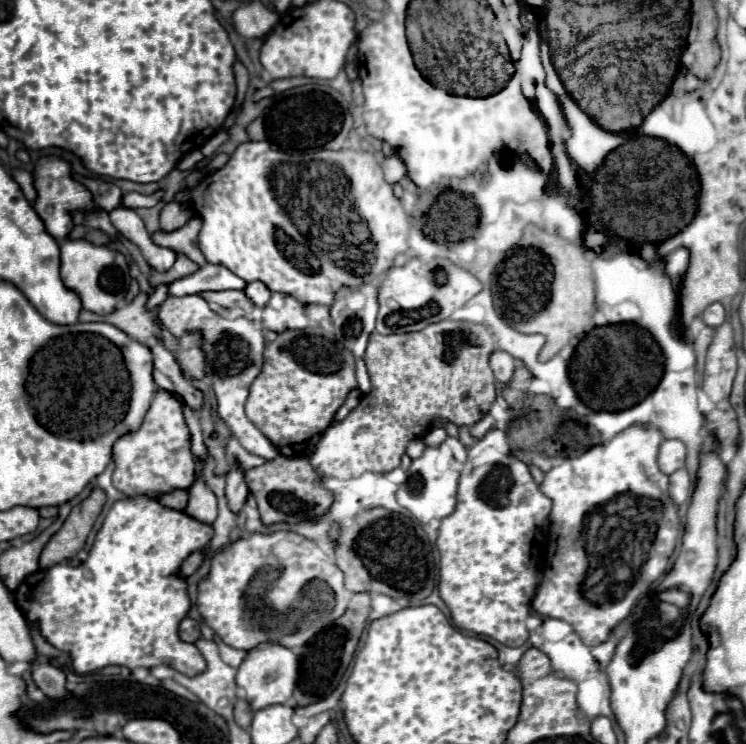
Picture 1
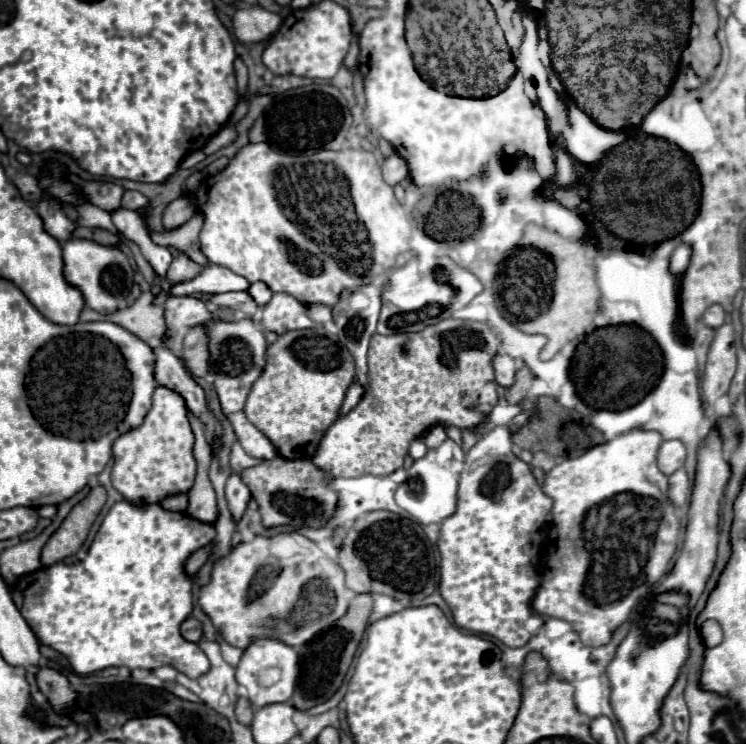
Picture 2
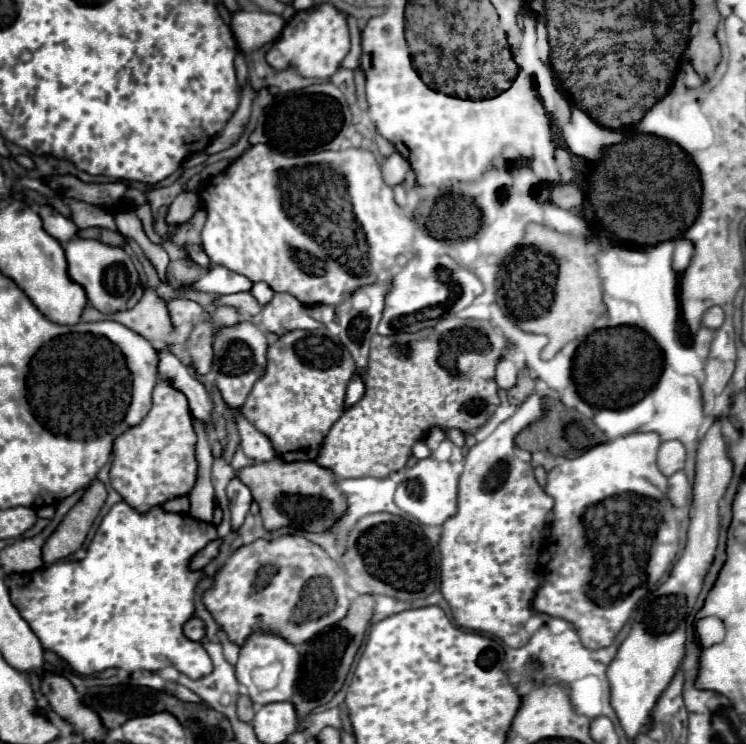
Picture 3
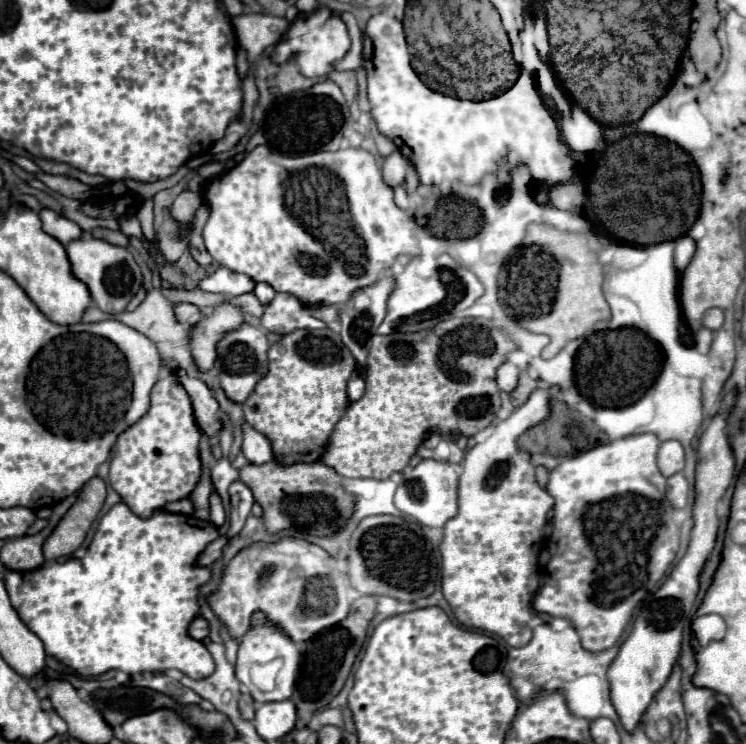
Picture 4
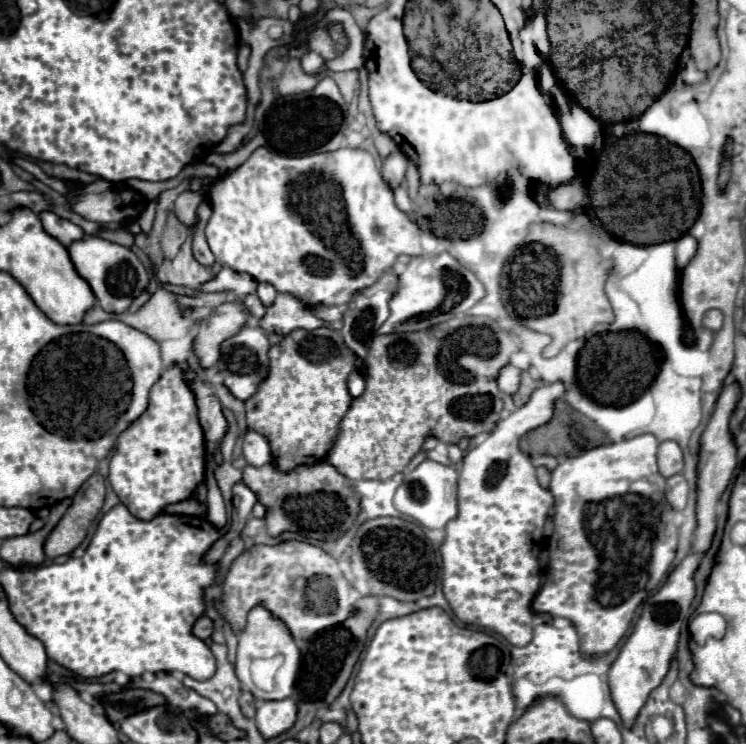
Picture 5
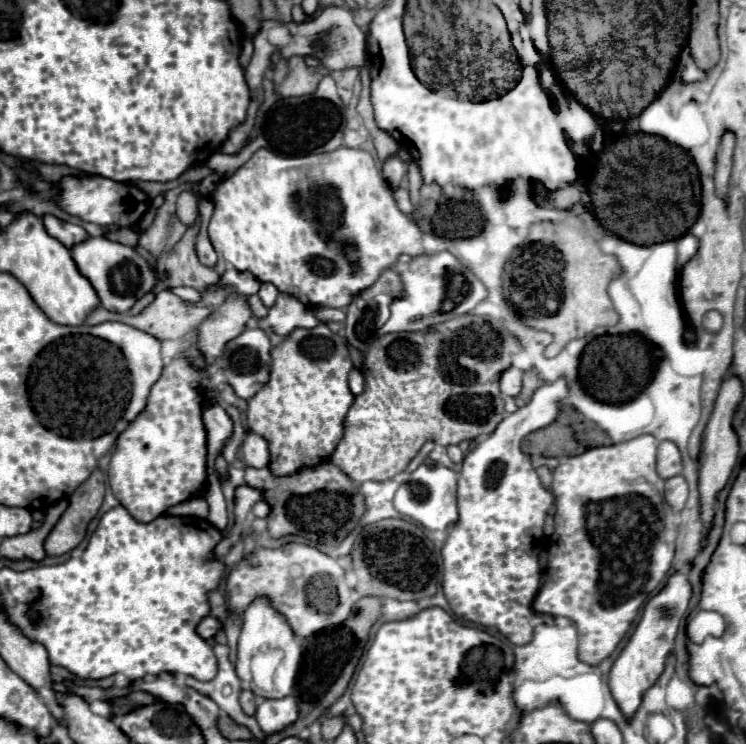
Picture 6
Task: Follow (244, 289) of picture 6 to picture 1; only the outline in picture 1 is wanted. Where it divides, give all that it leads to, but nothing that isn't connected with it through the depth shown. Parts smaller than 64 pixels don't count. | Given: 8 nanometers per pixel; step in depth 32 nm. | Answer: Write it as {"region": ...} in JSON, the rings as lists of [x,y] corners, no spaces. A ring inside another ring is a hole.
{"region":[[[204,264],[204,266],[200,266],[200,270],[196,274],[172,282],[170,288],[168,288],[168,294],[170,296],[188,296],[188,294],[206,292],[206,290],[214,290],[214,292],[220,292],[220,290],[244,290],[246,284],[248,284],[246,280],[232,274],[224,266]]]}

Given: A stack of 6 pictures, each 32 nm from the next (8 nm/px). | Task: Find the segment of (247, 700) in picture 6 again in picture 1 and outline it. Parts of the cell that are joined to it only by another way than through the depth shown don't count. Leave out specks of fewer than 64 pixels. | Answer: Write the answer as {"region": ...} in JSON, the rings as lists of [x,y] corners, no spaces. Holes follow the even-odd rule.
{"region":[[[238,700],[236,706],[234,706],[234,718],[236,718],[236,722],[238,722],[242,728],[250,728],[252,716],[254,716],[254,712],[252,712],[250,704],[248,704],[246,700]]]}

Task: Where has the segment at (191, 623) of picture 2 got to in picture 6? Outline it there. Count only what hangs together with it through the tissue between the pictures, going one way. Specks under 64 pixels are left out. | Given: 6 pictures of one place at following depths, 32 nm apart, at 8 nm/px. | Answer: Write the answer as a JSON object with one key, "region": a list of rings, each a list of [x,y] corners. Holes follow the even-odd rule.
{"region":[[[206,616],[206,618],[198,624],[196,630],[198,630],[198,634],[200,634],[202,638],[208,640],[208,638],[214,638],[214,636],[222,630],[222,624],[220,624],[214,616]]]}

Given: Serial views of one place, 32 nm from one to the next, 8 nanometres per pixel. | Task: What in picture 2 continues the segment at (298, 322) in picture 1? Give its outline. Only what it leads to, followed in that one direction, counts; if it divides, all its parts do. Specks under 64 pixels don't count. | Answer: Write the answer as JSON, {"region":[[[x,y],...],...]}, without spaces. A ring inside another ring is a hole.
{"region":[[[274,294],[272,300],[262,308],[264,330],[284,334],[300,328],[314,328],[316,324],[308,318],[306,306],[290,294]]]}

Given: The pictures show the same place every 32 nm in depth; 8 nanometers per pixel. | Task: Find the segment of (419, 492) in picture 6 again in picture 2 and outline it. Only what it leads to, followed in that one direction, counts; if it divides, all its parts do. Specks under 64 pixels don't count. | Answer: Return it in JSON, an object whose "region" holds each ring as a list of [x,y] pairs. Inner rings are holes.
{"region":[[[430,450],[424,458],[416,460],[412,468],[406,470],[406,482],[396,490],[396,504],[406,510],[418,524],[440,524],[456,512],[456,490],[458,490],[458,472],[454,468],[442,466],[436,460],[436,452]]]}

